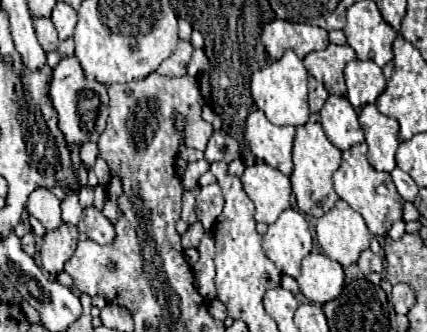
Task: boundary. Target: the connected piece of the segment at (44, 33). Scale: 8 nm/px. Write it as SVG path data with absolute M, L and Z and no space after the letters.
M33 18L35 24L35 32L39 38L39 44L45 52L51 52L59 46L59 38L57 38L57 30L51 22L51 18Z

